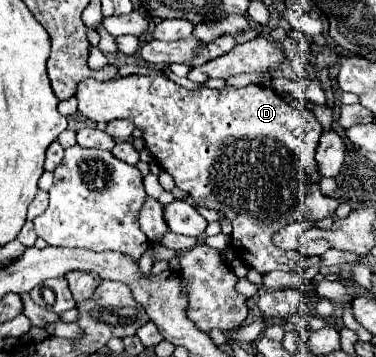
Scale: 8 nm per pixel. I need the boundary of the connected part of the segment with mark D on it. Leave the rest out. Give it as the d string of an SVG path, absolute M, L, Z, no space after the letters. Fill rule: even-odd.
M131 74L107 82L81 80L75 98L79 102L79 112L93 122L111 122L113 118L127 118L137 128L141 128L149 152L157 158L163 170L173 176L175 186L187 192L197 206L219 210L231 220L231 248L235 256L247 266L255 268L259 274L269 274L273 270L293 272L307 258L303 248L281 250L273 244L271 238L277 230L281 230L281 226L303 218L311 222L329 218L339 206L337 198L325 196L319 190L319 180L323 176L317 170L315 148L323 134L323 126L311 110L287 104L283 96L279 96L273 88L249 84L245 88L225 86L221 90L203 88L191 92L163 74Z

